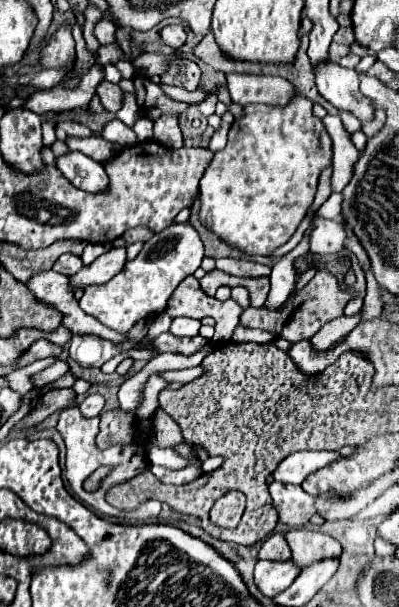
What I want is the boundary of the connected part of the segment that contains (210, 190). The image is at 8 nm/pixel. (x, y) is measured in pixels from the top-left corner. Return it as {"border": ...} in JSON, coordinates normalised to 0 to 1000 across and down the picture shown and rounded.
{"border":[[[729,160],[719,173],[614,173],[609,189],[584,199],[564,245],[544,249],[519,272],[504,305],[504,367],[549,387],[559,397],[584,400],[619,420],[684,420],[744,381],[784,334],[799,288],[835,269],[835,232],[799,193],[784,189],[784,170],[769,160]]]}

